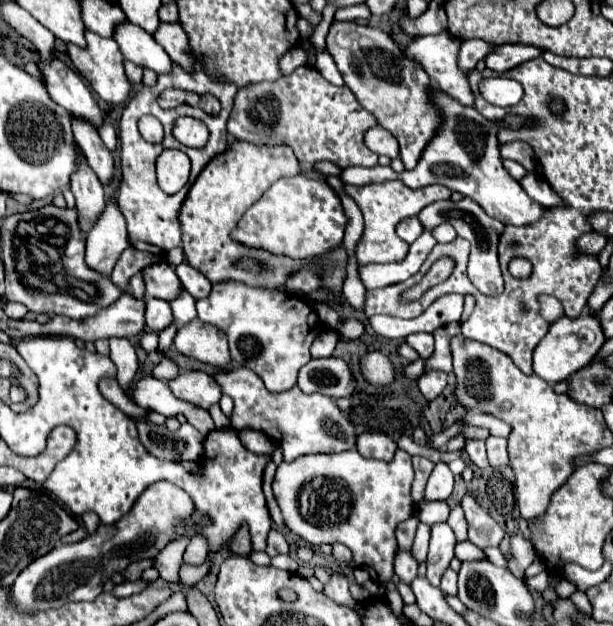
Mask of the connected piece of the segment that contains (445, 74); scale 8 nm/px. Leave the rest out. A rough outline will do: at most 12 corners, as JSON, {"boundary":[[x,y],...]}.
{"boundary":[[447,30],[415,38],[409,56],[431,82],[473,106],[467,72],[457,68],[459,40]]}

